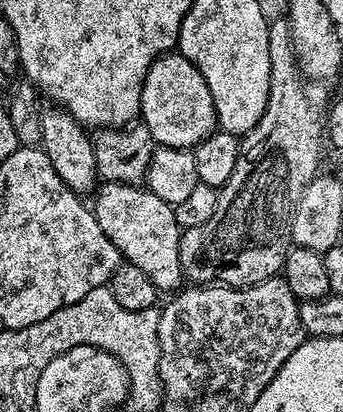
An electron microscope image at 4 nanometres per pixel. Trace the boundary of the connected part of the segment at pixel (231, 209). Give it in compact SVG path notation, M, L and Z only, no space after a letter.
M288 20L269 22L269 54L271 55L271 87L263 119L251 127L251 131L240 138L241 150L231 179L221 186L217 195L215 215L203 223L203 227L191 227L181 234L179 259L182 266L194 265L206 273L206 278L220 279L234 287L258 285L269 277L276 277L285 268L285 256L291 248L289 228L295 215L295 203L303 195L303 187L318 176L317 164L321 161L323 145L323 113L313 106L306 82L297 68L297 56L291 43Z

